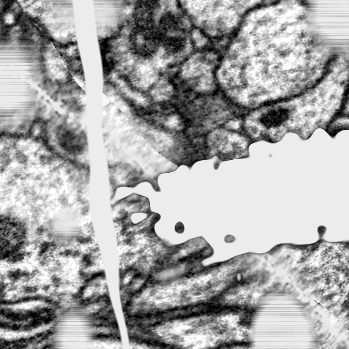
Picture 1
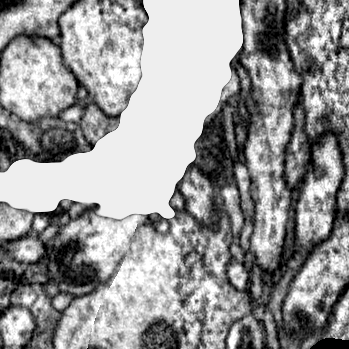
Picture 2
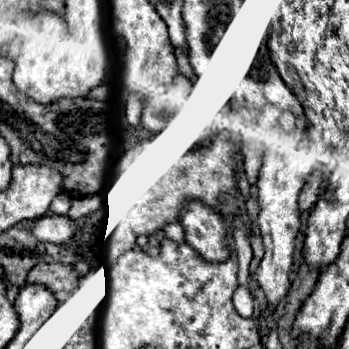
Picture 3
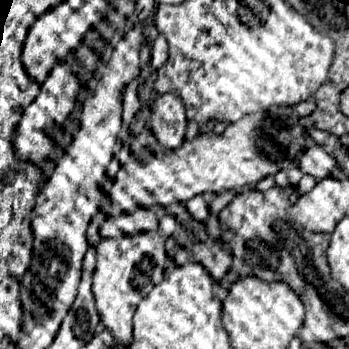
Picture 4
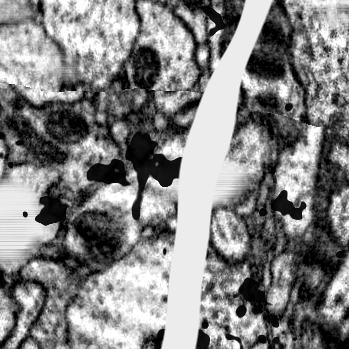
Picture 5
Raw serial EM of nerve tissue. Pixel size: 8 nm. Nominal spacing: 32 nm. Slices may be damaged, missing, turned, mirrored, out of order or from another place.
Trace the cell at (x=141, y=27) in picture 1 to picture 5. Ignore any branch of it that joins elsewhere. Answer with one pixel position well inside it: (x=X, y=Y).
(x=64, y=135)

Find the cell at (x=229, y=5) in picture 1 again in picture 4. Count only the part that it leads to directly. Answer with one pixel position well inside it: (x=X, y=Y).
(x=262, y=317)

